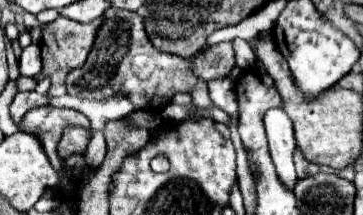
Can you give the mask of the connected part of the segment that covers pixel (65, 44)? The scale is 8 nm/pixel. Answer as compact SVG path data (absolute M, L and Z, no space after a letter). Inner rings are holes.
M58 18L46 26L42 26L42 72L36 74L36 80L44 80L50 78L52 86L50 86L50 96L64 96L66 94L66 74L74 68L80 68L94 44L94 34L98 32L98 26L102 26L102 18L96 18L94 22L82 24L82 22L74 22L70 18Z

